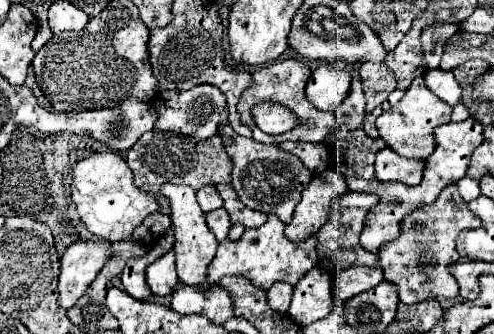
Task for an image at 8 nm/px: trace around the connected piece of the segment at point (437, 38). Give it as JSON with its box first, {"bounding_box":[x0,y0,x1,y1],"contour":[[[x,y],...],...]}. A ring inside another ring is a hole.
{"bounding_box":[422,25,458,69],"contour":[[[434,25],[434,27],[426,27],[422,33],[422,49],[424,49],[424,63],[430,69],[436,69],[444,51],[446,41],[458,31],[458,25]]]}

